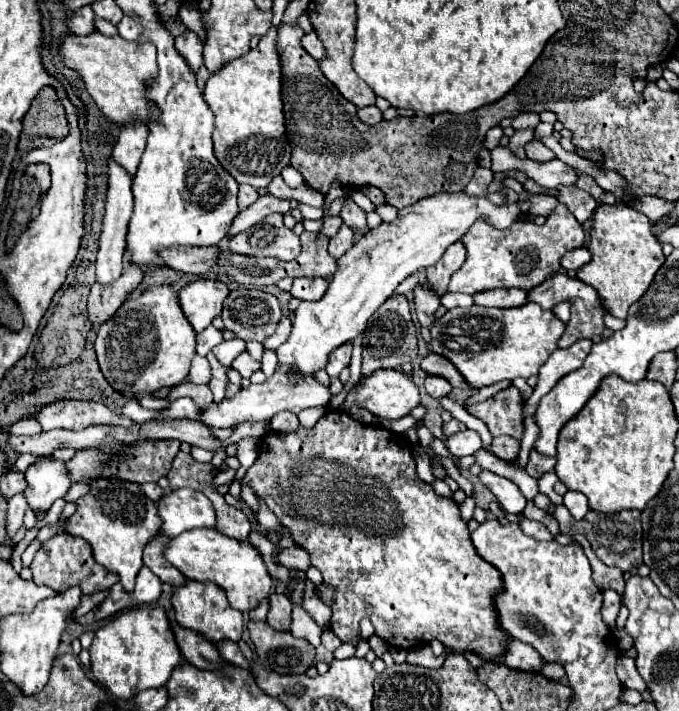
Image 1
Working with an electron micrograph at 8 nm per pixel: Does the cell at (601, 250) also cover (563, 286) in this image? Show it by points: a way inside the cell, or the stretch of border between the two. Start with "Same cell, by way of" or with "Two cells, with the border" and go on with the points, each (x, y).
Two cells, with the border (576, 278), (596, 289), (609, 314)

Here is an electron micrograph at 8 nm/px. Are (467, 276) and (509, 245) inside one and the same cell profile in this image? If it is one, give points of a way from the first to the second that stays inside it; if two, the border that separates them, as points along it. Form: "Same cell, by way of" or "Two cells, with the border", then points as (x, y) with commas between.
Same cell, by way of (479, 268), (496, 255), (500, 247)

